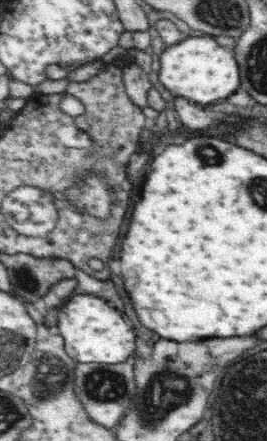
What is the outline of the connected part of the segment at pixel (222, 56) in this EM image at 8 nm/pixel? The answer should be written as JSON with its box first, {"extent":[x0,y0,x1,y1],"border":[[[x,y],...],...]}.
{"extent":[158,35,241,104],"border":[[[205,35],[197,38],[185,37],[179,44],[169,46],[159,56],[161,65],[158,78],[161,84],[169,92],[199,104],[211,104],[237,92],[241,76],[239,66],[233,58],[234,52],[229,52],[217,42],[216,38]]]}

